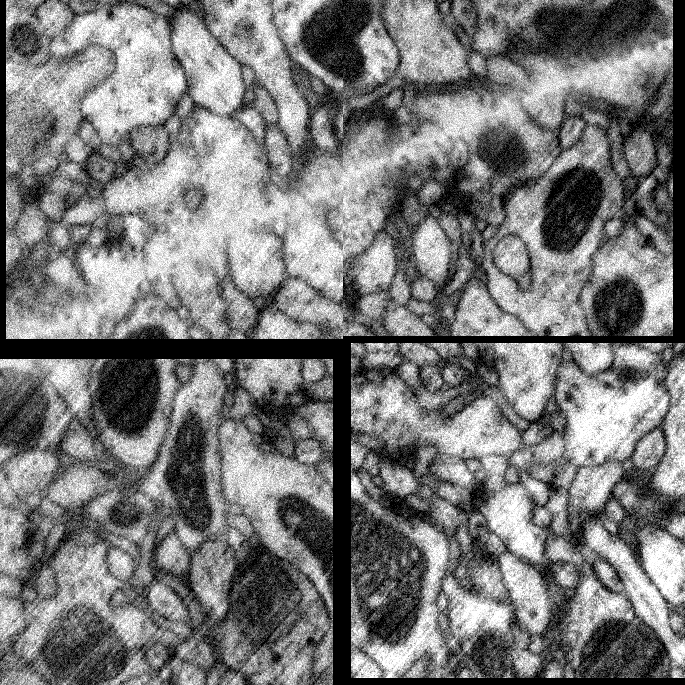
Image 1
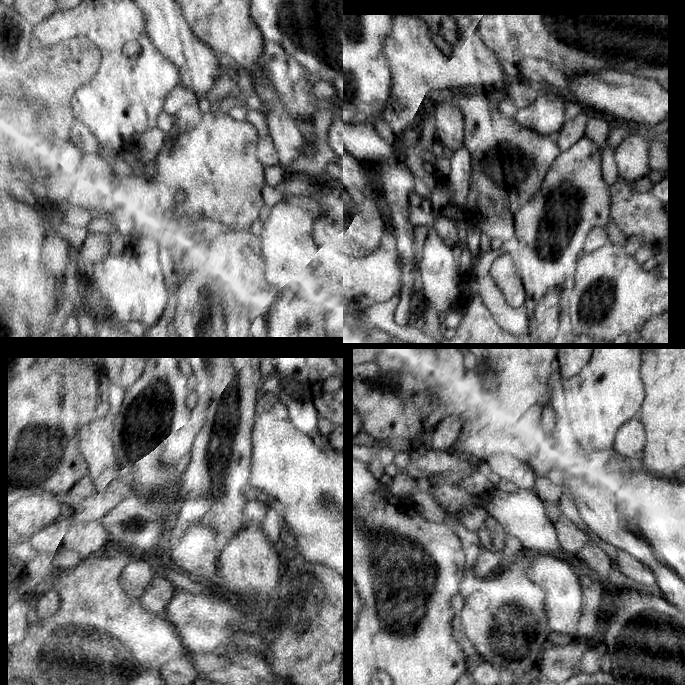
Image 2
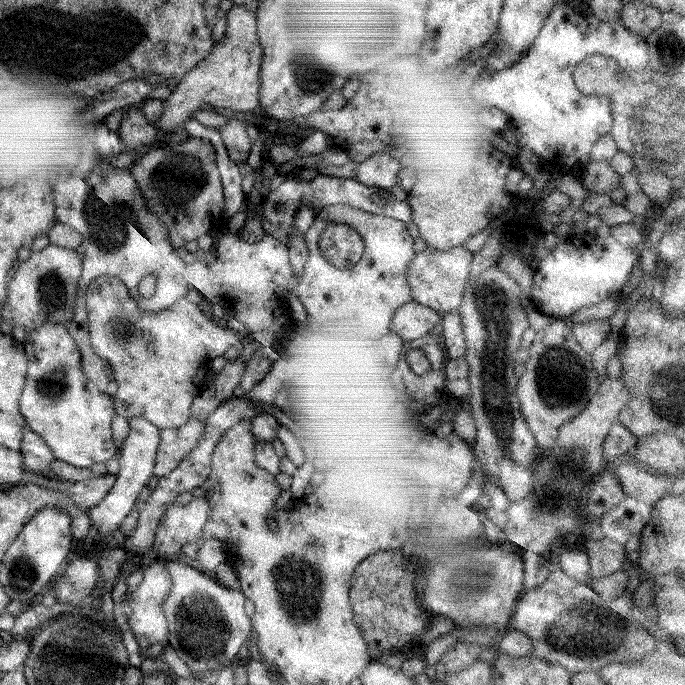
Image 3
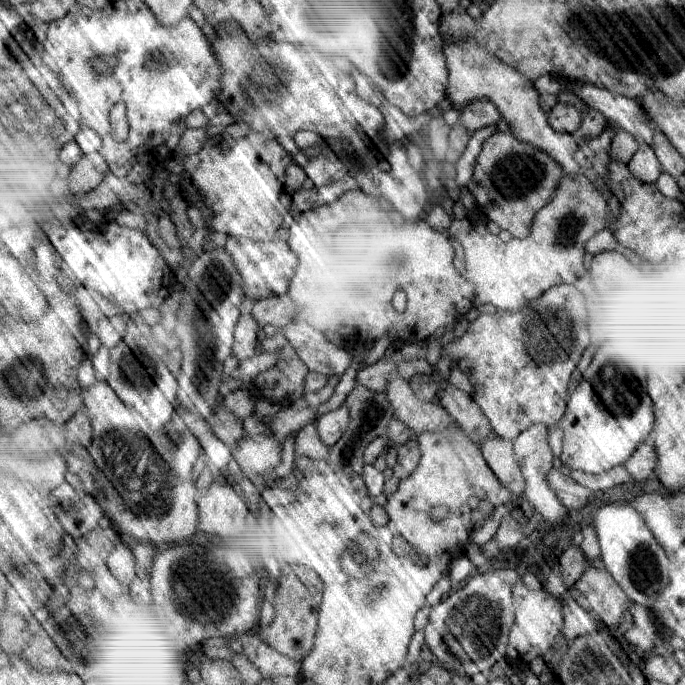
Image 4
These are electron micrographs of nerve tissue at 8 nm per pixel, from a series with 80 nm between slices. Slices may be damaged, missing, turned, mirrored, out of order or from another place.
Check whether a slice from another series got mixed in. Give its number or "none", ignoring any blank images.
none

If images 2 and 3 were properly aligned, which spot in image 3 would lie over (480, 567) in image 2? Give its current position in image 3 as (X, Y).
(226, 574)

